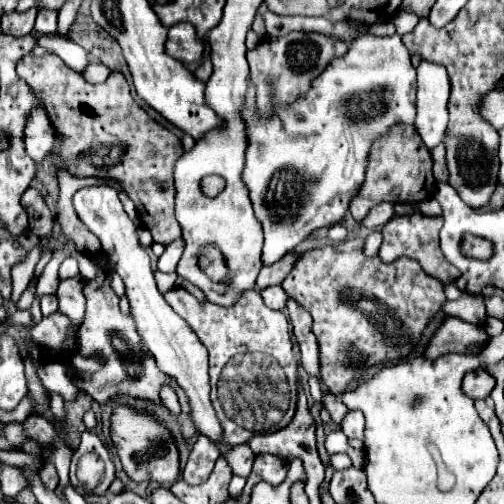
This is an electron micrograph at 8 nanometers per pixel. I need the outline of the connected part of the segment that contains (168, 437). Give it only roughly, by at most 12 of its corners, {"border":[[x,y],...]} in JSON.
{"border":[[116,405],[112,445],[134,483],[172,485],[176,439],[146,411]]}

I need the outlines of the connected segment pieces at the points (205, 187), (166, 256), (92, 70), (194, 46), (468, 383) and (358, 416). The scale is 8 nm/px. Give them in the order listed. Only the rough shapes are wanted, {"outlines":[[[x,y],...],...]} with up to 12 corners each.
{"outlines":[[[219,176],[201,182],[202,192],[215,197],[224,189]],[[184,239],[172,241],[158,259],[162,273],[172,273],[178,265]],[[90,63],[82,73],[90,83],[104,83],[110,69]],[[182,21],[170,27],[166,53],[182,63],[200,61],[204,37]],[[484,369],[466,373],[462,391],[470,399],[486,399],[494,377]],[[350,411],[342,421],[348,439],[364,441],[364,415]]]}

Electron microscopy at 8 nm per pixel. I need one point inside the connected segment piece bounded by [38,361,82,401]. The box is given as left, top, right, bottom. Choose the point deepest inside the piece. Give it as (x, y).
(53, 374)

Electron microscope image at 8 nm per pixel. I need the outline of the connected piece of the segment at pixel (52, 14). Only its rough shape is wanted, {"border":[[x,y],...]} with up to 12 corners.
{"border":[[40,11],[34,29],[56,35],[56,11]]}

